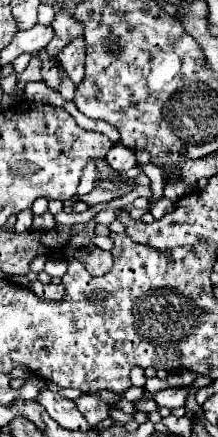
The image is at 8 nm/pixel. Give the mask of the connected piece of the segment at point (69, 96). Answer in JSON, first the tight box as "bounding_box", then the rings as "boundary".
{"bounding_box":[55,61,76,100],"boundary":[[[58,61],[55,64],[55,67],[59,71],[63,80],[61,85],[59,86],[59,90],[58,90],[59,93],[61,93],[61,95],[67,100],[72,100],[75,94],[75,89],[76,89],[74,84],[71,83],[71,81],[68,79],[63,67],[59,64]]]}

